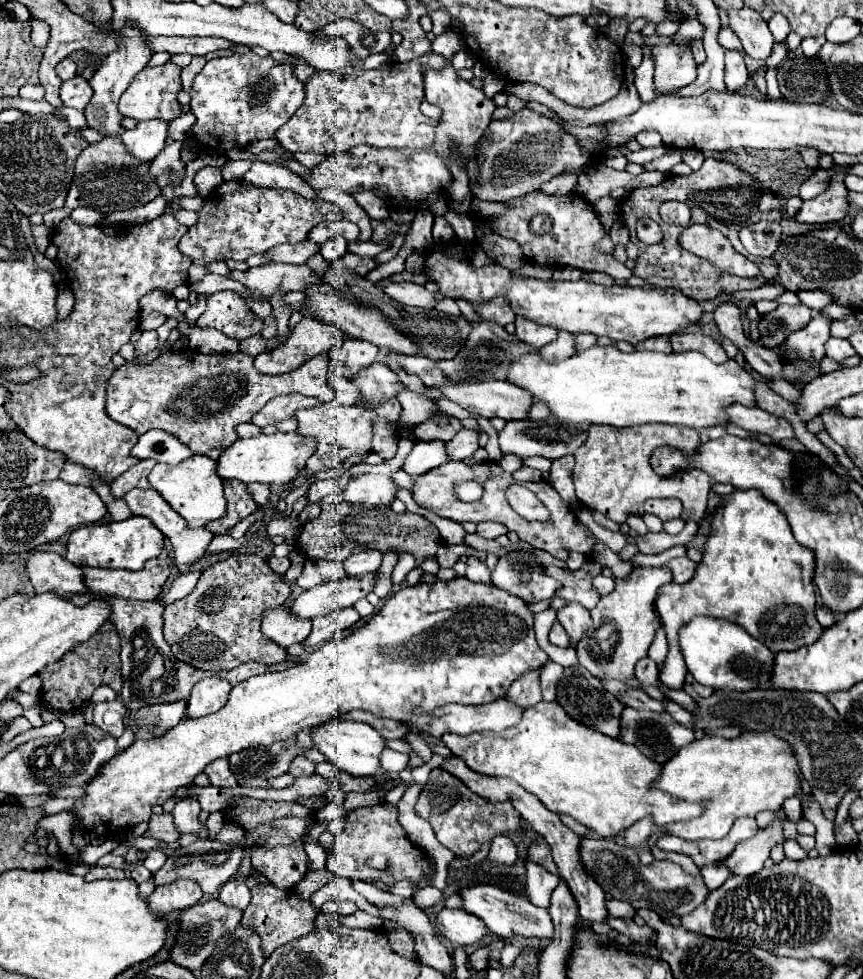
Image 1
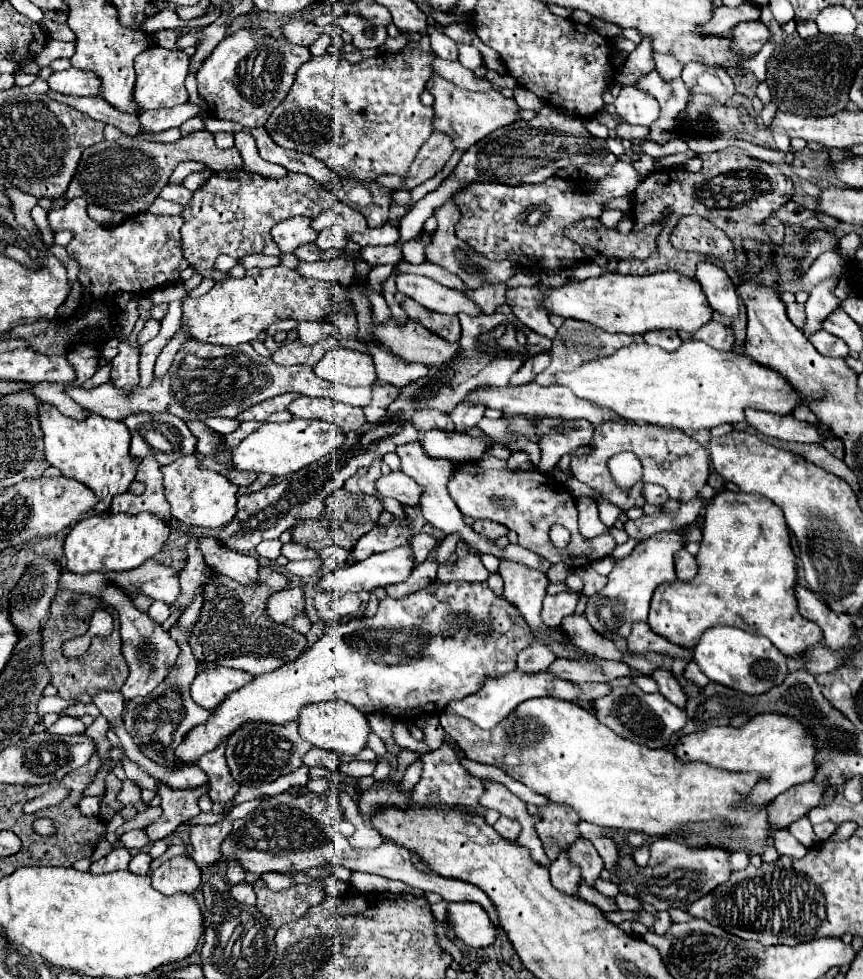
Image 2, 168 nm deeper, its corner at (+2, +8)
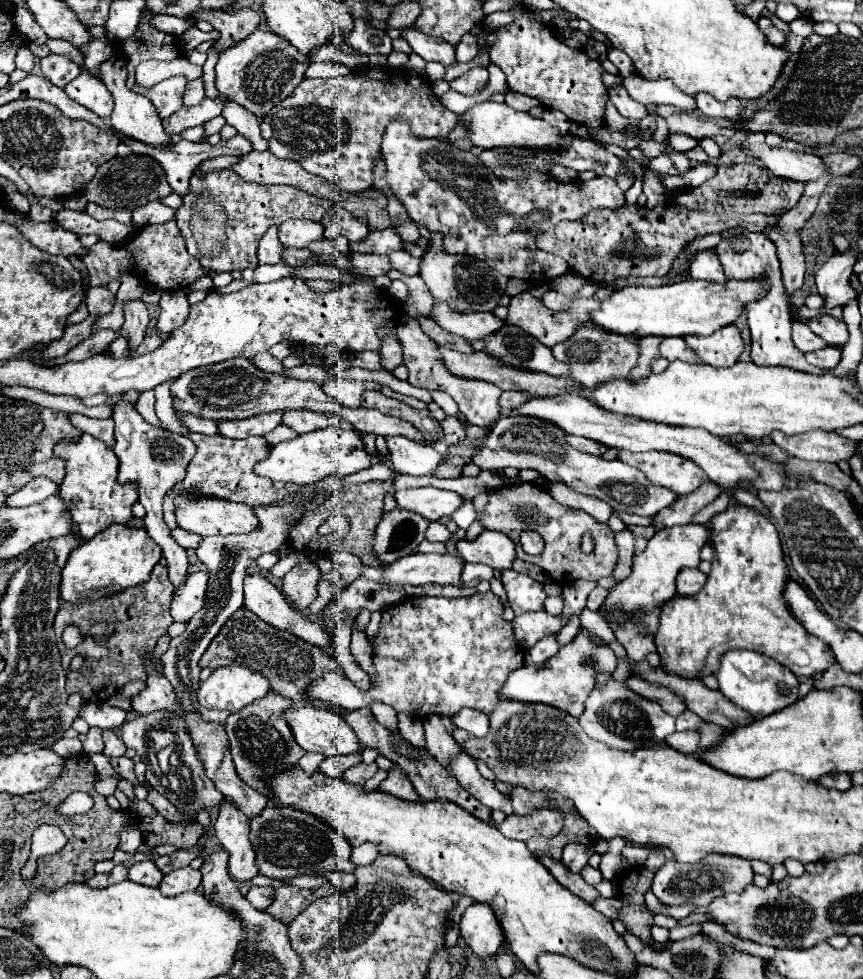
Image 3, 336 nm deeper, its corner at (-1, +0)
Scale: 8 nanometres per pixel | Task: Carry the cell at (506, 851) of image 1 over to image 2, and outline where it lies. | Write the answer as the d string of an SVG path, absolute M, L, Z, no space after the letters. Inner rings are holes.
M501 816L501 818L493 824L493 828L495 828L497 834L499 834L501 838L505 838L505 840L515 840L515 838L519 836L519 830L521 830L521 826L515 824L515 820L509 820L509 818L505 818L505 816Z

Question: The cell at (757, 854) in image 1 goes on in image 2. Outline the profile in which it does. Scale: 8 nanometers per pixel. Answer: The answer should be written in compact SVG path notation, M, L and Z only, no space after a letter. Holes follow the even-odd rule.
M813 782L797 784L795 788L789 788L781 796L777 796L765 808L771 832L783 830L789 824L797 822L799 818L803 818L811 808L815 808L821 802L821 796L823 796L821 786Z

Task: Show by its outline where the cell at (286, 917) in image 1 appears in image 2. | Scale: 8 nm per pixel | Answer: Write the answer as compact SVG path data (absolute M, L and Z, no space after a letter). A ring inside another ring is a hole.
M261 880L253 884L257 894L255 908L267 916L271 928L279 930L281 924L289 924L305 916L309 906L315 906L325 898L321 884L295 884L281 892L271 892Z

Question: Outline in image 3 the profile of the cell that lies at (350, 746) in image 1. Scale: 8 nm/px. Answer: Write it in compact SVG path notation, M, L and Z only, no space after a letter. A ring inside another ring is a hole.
M296 706L296 708L288 708L282 714L282 718L290 726L290 730L294 734L294 740L306 752L320 752L324 756L338 756L338 754L352 754L352 752L360 750L360 744L358 744L358 738L354 734L354 730L336 712L320 710L320 708L312 708L312 706Z

